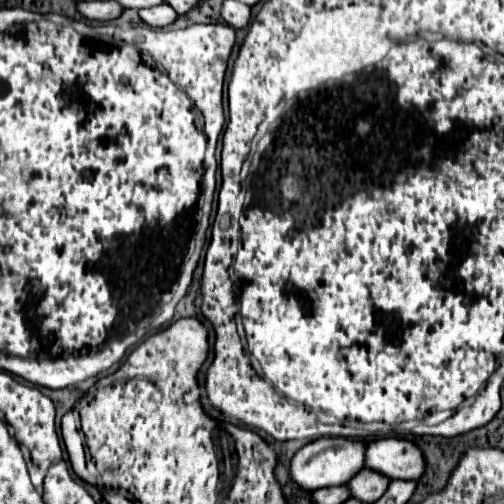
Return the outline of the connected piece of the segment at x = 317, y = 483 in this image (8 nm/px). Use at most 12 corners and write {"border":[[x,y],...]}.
{"border":[[318,438],[288,468],[302,490],[342,486],[366,444]]}

